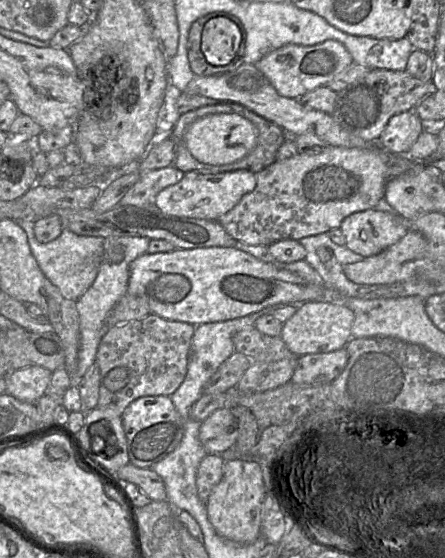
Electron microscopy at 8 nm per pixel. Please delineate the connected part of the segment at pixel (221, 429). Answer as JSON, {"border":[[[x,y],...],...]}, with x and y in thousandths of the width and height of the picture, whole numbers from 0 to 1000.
{"border":[[[515,731],[490,733],[452,756],[447,787],[467,814],[501,812],[533,781],[535,754]]]}

